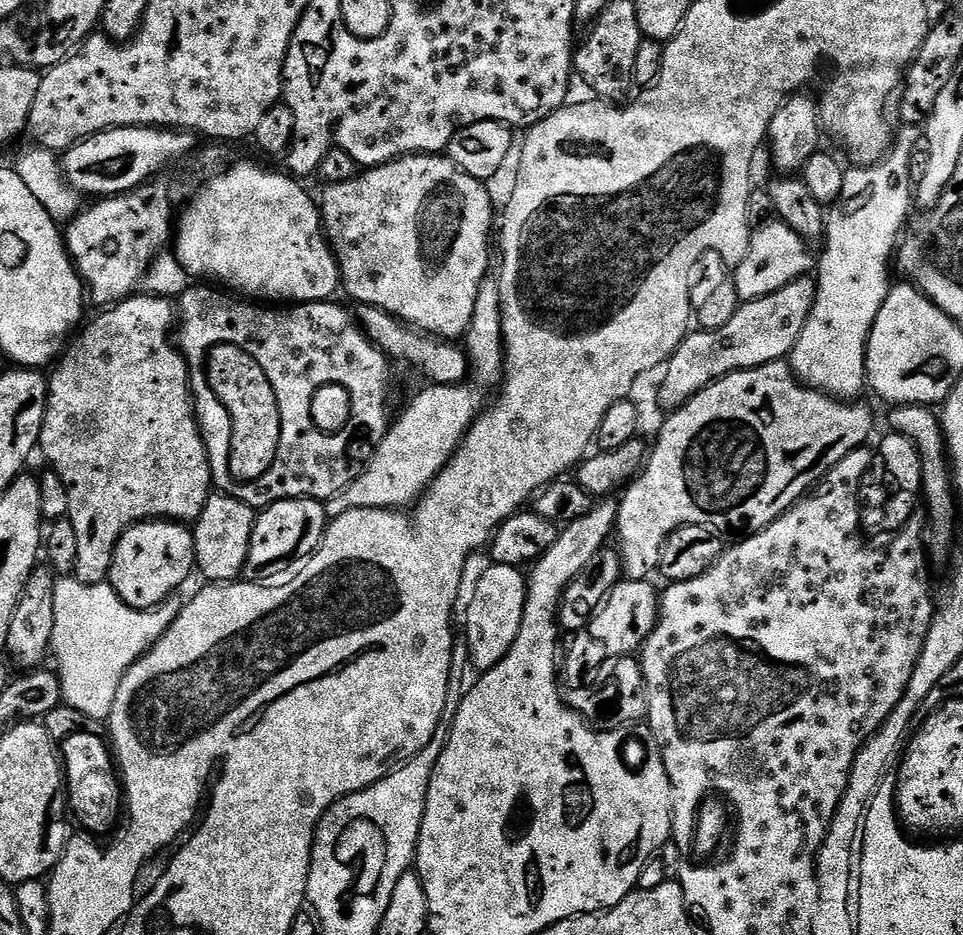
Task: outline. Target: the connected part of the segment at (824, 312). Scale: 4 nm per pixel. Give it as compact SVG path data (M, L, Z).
M904 126L901 129L898 139L880 163L872 165L871 168L852 166L845 171L842 194L826 212L822 237L824 253L818 256L818 271L814 276L816 298L810 310L810 318L806 318L806 326L802 326L802 334L792 348L790 363L797 380L807 384L809 388L827 392L829 396L856 398L859 397L856 395L866 388L864 359L868 349L868 335L874 326L874 318L878 318L878 310L882 310L882 302L886 302L888 297L888 264L890 268L890 261L909 223L908 211L913 211L914 208L912 155L915 154L916 148L911 144L911 140L915 136L917 139L918 132L912 126Z

